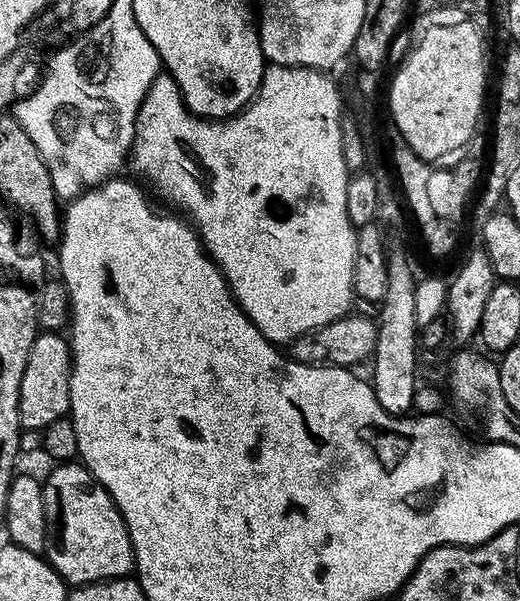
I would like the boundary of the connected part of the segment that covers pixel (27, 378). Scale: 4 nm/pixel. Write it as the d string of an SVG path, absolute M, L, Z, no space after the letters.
M54 331L37 334L30 349L30 361L26 361L26 373L22 377L20 412L26 431L44 431L54 421L69 414L70 385L72 384L72 349L67 338Z

